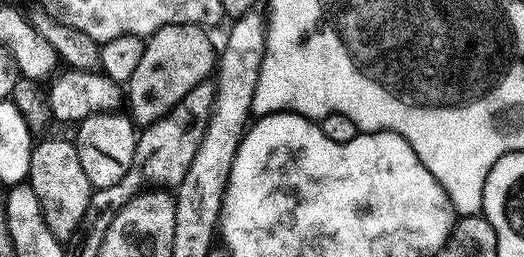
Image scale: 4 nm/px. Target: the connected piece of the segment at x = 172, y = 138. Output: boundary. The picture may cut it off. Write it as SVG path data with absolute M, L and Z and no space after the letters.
M183 99L176 104L167 113L162 120L156 120L155 123L148 125L137 137L137 149L133 159L133 167L115 186L110 188L96 189L95 195L89 200L90 209L95 213L95 223L104 228L108 228L117 211L131 197L136 196L138 192L150 180L150 185L162 186L164 189L171 190L183 182L183 174L187 174L186 165L189 162L189 156L193 155L193 149L200 145L197 141L201 135L196 128L200 120L200 109L193 106L190 99Z

